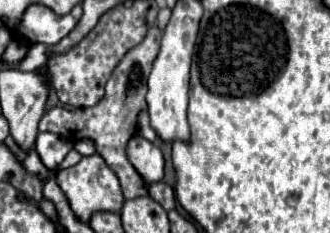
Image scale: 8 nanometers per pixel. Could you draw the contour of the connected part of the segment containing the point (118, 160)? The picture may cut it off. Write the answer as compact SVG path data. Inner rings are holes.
M153 25L145 39L127 51L127 55L119 61L115 67L113 75L107 81L107 91L105 97L95 105L95 107L85 107L85 109L65 109L65 107L53 107L45 111L43 119L39 121L39 131L51 131L55 135L61 135L69 141L79 141L79 139L91 139L95 143L97 153L107 161L107 165L115 171L115 175L121 181L121 189L125 199L135 199L135 197L147 197L147 187L143 177L135 171L135 167L129 163L125 155L127 141L135 135L137 131L137 115L139 111L147 109L145 103L145 93L147 93L147 77L151 71L151 65L159 53L159 43L161 43L161 29Z

